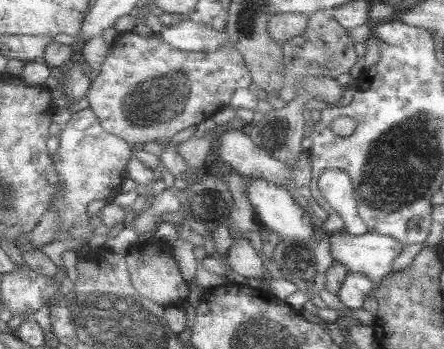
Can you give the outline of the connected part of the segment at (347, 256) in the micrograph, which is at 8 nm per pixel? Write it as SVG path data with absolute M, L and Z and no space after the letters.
M339 232L331 236L333 258L343 266L347 266L349 274L363 272L377 286L391 274L393 262L403 246L405 244L401 244L391 236L373 232L367 232L363 236Z

